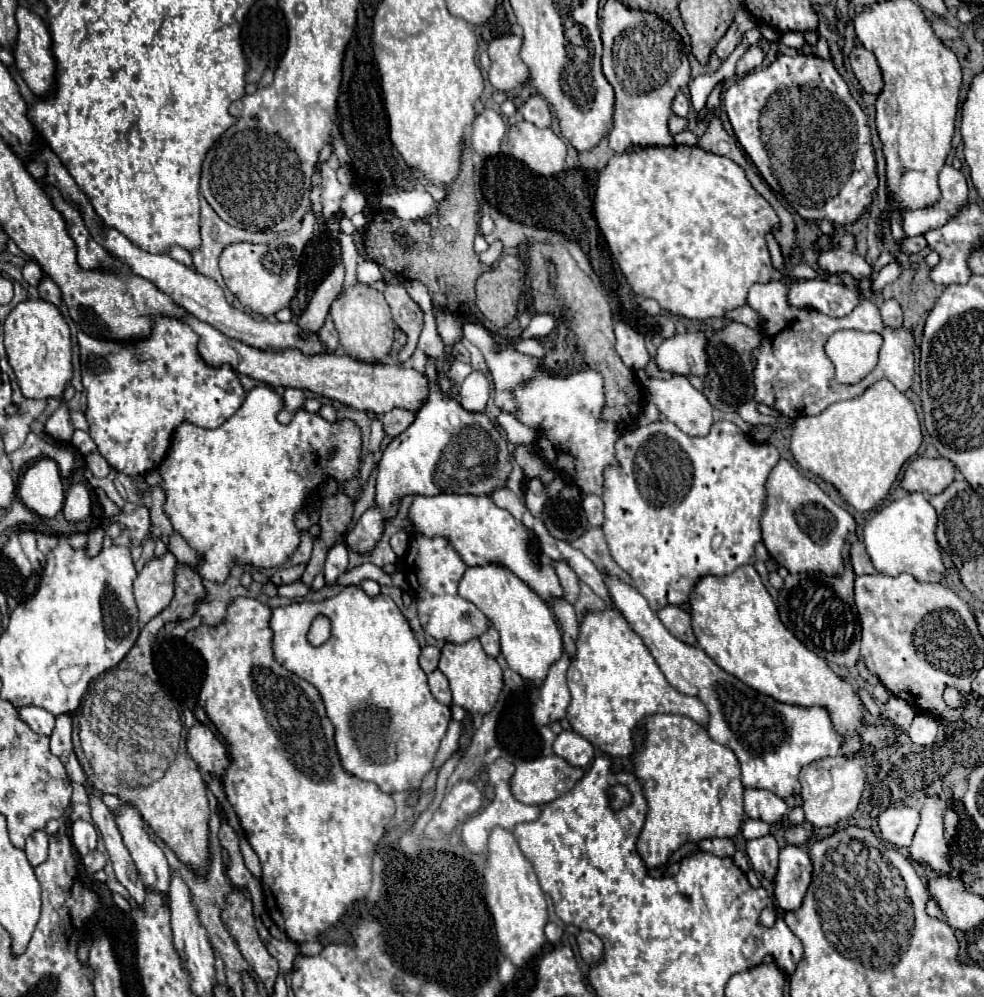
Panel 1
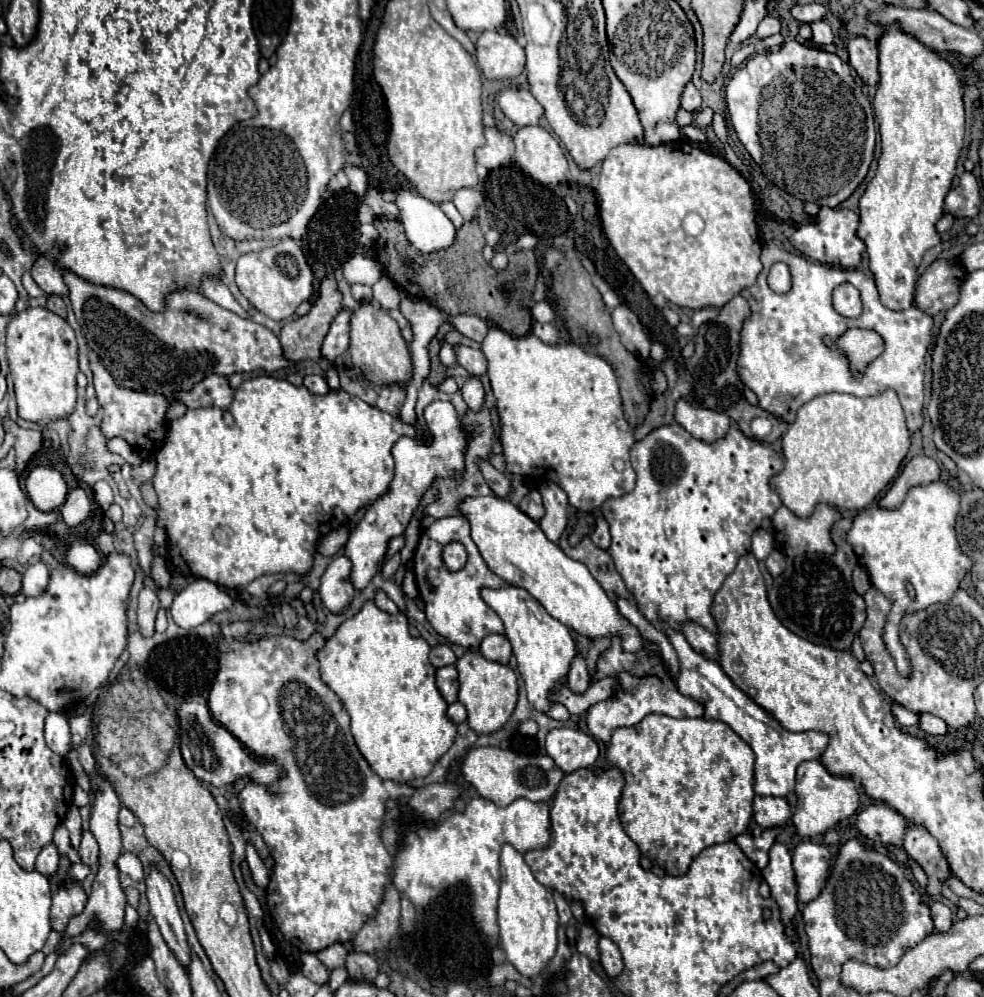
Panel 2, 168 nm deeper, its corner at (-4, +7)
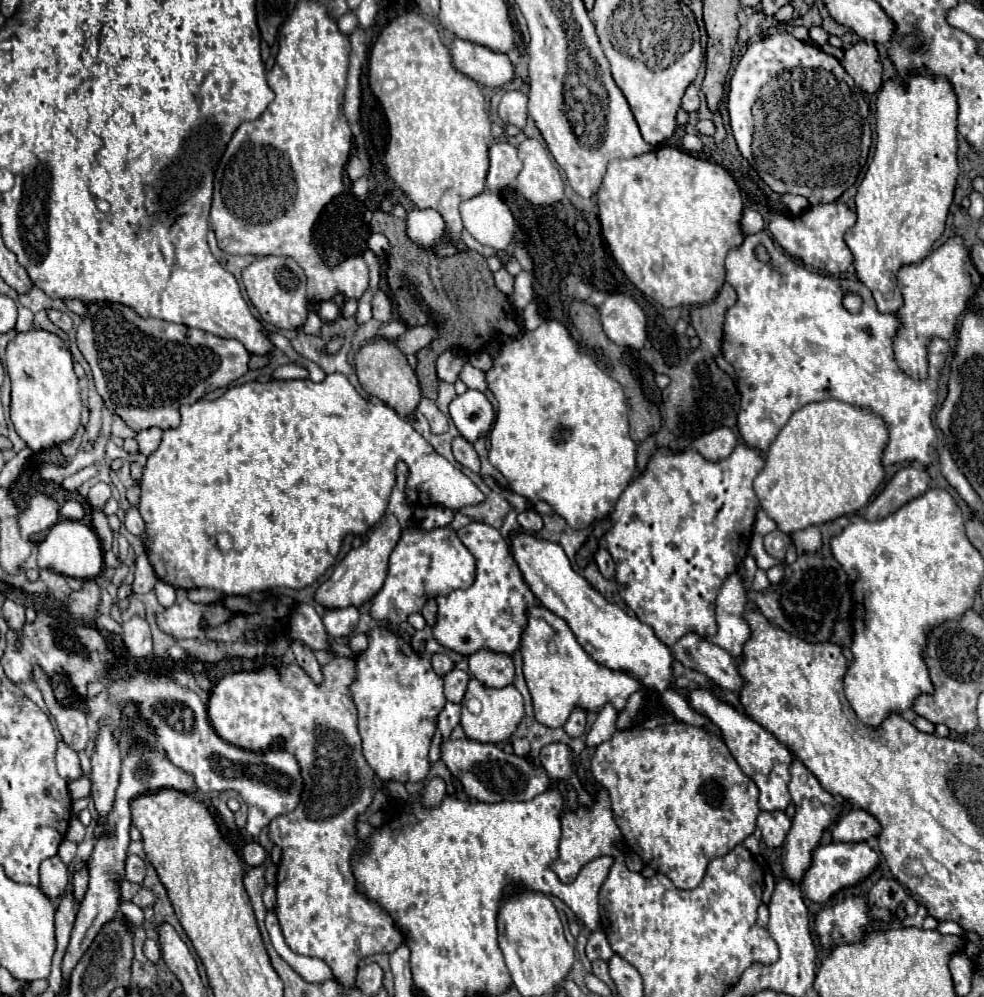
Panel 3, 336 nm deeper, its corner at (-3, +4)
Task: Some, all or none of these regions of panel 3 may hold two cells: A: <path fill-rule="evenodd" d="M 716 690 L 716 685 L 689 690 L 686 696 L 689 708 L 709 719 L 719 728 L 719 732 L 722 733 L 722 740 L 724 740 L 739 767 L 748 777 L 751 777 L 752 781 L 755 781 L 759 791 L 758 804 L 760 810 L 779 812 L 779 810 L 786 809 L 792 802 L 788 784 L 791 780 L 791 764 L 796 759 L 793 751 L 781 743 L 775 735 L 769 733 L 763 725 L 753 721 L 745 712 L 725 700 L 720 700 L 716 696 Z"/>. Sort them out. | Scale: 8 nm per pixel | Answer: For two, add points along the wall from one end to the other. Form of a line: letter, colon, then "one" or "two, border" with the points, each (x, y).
A: one

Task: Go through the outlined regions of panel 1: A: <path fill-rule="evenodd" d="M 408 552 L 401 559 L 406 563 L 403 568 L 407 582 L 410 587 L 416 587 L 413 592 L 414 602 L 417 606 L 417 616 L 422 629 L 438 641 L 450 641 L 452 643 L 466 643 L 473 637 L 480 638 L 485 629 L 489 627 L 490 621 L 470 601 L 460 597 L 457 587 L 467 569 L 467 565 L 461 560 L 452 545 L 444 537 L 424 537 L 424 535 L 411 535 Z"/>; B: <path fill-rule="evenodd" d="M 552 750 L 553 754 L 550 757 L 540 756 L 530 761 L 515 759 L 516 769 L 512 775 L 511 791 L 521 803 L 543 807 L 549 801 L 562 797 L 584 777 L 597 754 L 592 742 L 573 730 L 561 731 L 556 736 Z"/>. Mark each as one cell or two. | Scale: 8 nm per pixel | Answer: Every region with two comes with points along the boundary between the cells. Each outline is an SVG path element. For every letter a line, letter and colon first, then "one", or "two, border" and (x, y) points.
A: one
B: two, border (553, 754), (555, 753), (571, 764), (585, 770)

